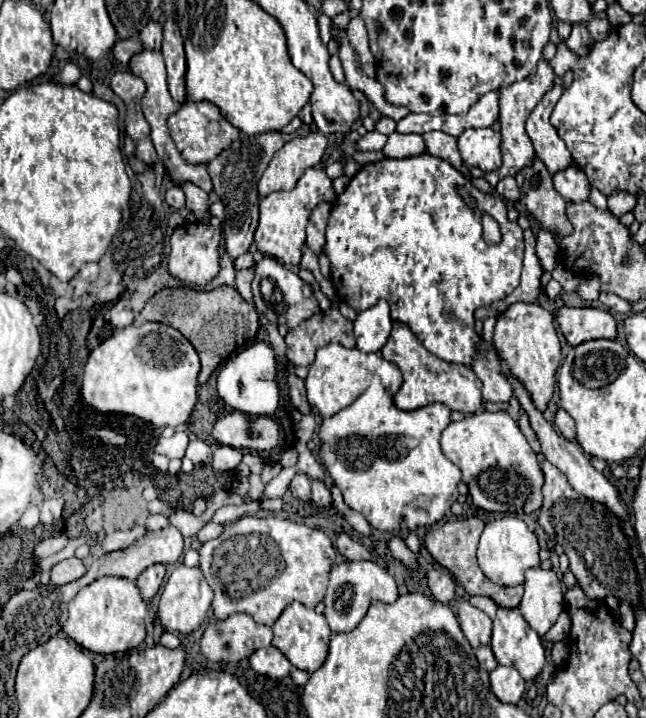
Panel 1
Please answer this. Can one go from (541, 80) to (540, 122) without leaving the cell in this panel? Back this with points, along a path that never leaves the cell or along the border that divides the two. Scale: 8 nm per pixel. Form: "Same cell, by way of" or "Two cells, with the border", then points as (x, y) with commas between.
Two cells, with the border (535, 156), (534, 146), (526, 133), (525, 124), (534, 107), (555, 85)

